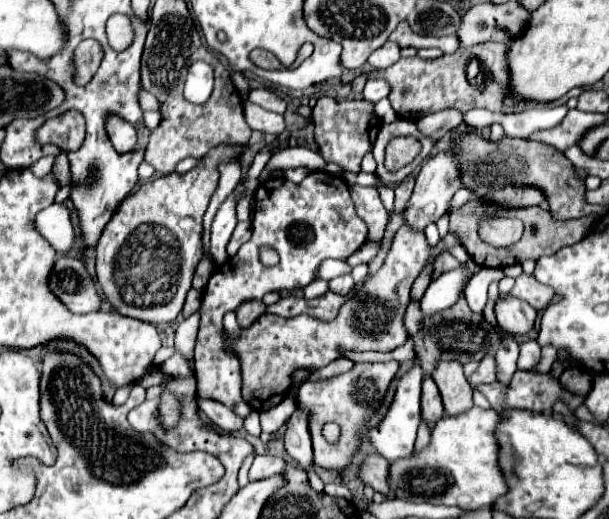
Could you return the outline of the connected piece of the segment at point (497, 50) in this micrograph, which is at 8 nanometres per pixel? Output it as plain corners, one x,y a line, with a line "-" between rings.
486,42
482,46
472,48
460,48
456,54
446,54
436,60
422,60
418,56
414,58
400,58
394,66
384,70
372,70
364,72
368,80
380,78
390,84
390,102
392,108
400,118
416,122
418,118
424,118
428,114
440,112
444,108
458,108
458,110
474,110
484,108
490,112
502,112
502,114
520,114
524,110
544,110
544,108
556,108
568,102
572,96
562,96
554,102
532,102
532,100
514,100
508,104
510,98
510,68
508,68
508,46
502,42

